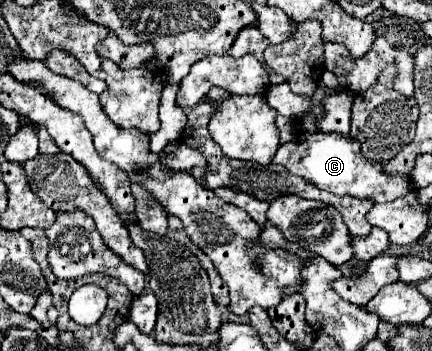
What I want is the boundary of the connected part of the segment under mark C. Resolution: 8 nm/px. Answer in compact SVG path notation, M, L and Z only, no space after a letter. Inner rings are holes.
M310 133L304 137L296 137L278 149L272 163L284 165L292 175L304 177L306 181L314 183L318 189L330 191L334 195L368 197L374 203L386 203L404 197L412 189L412 183L408 179L390 177L382 173L380 163L372 163L364 159L360 151L360 143L340 133ZM356 157L358 157L358 165L356 165Z

